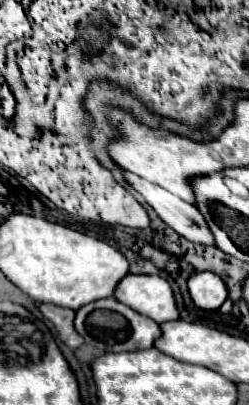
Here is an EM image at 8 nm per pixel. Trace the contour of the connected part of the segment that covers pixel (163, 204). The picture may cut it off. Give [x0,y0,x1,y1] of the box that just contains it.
[119,165,214,245]

